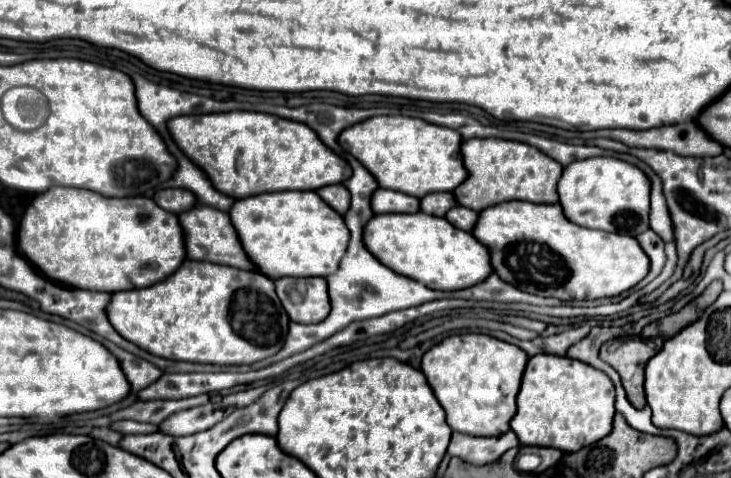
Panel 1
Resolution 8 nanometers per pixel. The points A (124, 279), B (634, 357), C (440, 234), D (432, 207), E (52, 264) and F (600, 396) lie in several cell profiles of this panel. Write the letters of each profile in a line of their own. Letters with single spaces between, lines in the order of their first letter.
A E
B
C
D
F

